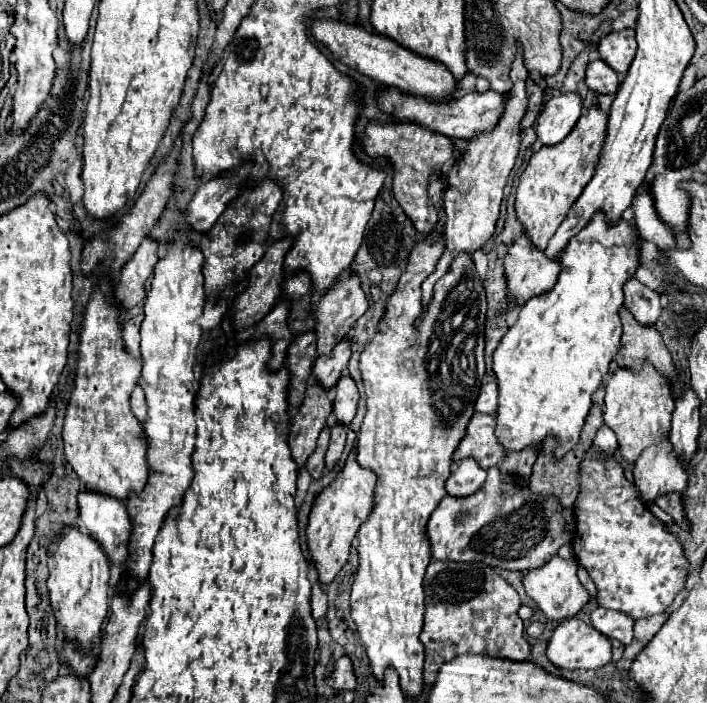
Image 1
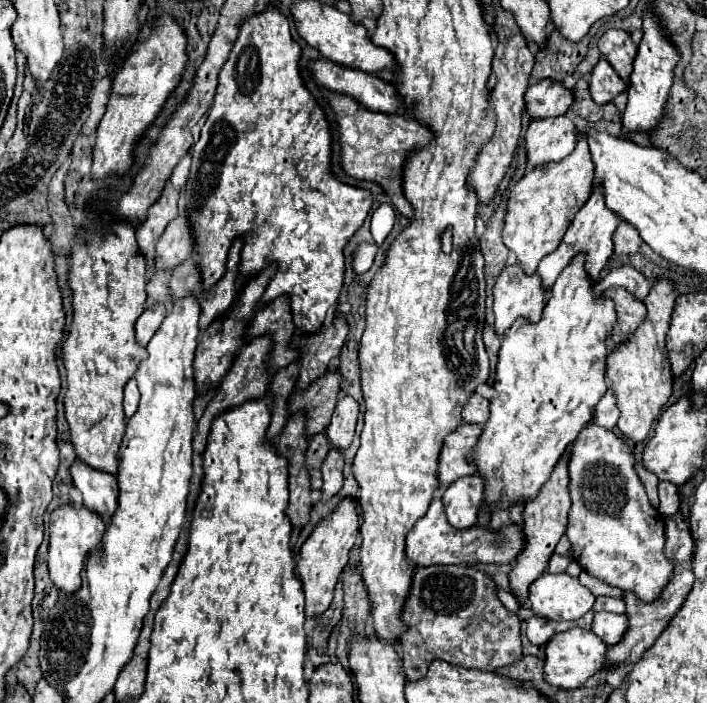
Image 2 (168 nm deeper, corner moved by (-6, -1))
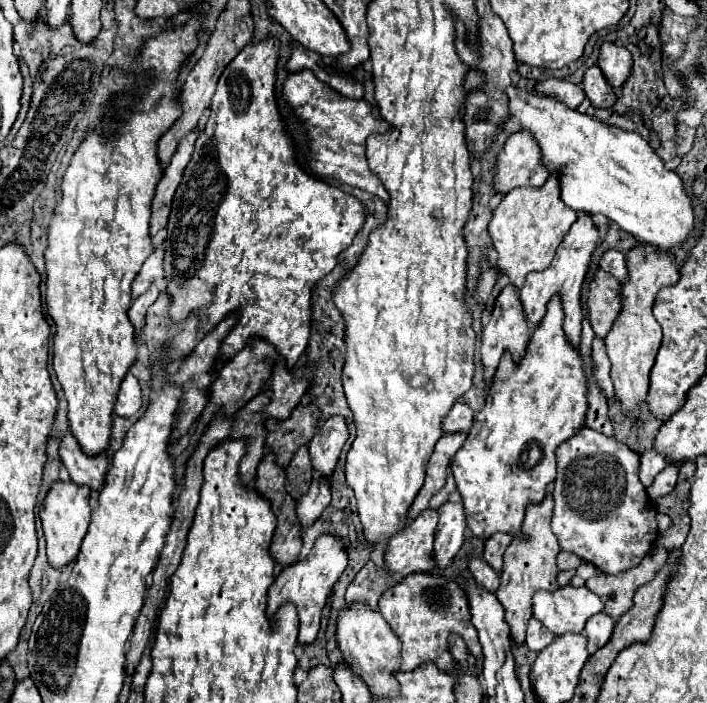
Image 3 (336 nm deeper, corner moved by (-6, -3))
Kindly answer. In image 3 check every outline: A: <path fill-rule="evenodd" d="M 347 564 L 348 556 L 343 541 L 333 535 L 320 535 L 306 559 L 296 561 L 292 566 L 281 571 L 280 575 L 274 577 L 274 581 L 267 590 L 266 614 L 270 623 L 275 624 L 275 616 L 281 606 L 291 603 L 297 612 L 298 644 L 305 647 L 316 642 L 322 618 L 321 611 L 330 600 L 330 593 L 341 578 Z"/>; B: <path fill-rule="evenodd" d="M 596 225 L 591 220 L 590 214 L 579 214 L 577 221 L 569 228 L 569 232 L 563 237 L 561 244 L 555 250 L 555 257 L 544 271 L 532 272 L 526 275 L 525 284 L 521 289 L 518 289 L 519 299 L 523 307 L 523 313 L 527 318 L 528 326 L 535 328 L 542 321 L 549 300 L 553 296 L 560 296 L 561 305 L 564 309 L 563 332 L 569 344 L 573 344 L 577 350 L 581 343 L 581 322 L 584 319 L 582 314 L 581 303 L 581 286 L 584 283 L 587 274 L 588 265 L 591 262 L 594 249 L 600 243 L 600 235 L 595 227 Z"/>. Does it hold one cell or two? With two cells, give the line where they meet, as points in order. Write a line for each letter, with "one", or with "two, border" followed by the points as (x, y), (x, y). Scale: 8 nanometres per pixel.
A: one
B: one

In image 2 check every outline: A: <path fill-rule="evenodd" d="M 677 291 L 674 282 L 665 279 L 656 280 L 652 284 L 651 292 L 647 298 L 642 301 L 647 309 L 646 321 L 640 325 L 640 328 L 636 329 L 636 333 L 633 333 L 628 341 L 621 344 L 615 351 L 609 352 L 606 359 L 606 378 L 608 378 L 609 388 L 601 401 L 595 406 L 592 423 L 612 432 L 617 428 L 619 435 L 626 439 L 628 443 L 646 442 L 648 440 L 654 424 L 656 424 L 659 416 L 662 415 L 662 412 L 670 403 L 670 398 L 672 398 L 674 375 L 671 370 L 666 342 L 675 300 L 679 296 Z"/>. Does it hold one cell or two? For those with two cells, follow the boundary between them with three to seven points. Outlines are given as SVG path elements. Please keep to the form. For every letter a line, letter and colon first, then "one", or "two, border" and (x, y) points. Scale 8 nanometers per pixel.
A: two, border (610, 387), (619, 412), (616, 427)

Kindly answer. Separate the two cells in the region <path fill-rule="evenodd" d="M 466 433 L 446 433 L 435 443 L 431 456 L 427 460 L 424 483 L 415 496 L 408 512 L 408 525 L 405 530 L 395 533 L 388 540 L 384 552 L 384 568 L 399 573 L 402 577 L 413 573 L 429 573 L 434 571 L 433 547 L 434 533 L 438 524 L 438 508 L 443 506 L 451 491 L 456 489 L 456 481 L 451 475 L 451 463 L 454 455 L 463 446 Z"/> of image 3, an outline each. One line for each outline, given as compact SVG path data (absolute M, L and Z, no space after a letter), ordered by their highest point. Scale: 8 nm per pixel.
M457 432L446 433L437 440L427 460L424 483L409 509L408 522L416 519L422 511L440 508L447 502L451 491L455 491L456 481L453 481L450 468L465 438L466 433Z
M432 508L422 511L416 519L408 522L405 530L395 533L388 540L384 552L384 568L399 573L402 577L413 573L429 573L434 571L433 547L434 533L438 524L438 510Z

